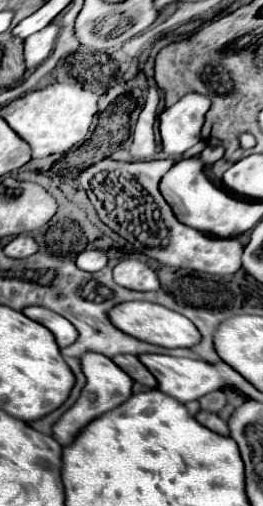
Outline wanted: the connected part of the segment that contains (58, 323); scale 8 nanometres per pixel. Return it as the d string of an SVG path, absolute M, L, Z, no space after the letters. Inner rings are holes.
M32 305L32 307L22 309L22 313L26 313L30 319L34 319L34 321L38 321L40 325L44 325L46 329L50 329L50 331L54 333L56 343L58 343L60 347L68 347L68 345L72 345L72 343L78 339L76 327L74 327L68 319L60 317L58 313L52 313L50 309L44 309L44 307L40 307L40 305Z

